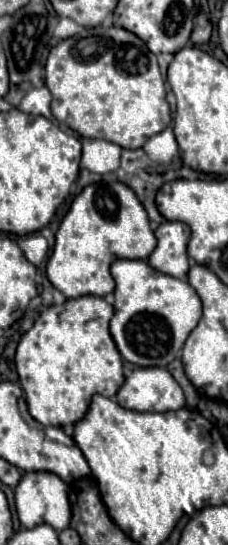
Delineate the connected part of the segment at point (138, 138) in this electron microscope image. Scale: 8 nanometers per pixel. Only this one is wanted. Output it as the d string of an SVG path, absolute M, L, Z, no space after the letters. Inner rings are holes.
M121 27L83 29L51 49L47 81L57 121L81 137L107 139L123 149L139 149L143 143L171 125L171 109L165 99L165 83L157 57L131 31Z

